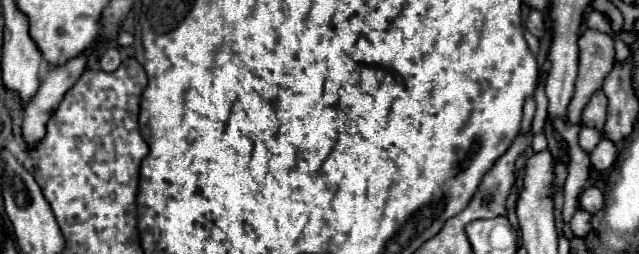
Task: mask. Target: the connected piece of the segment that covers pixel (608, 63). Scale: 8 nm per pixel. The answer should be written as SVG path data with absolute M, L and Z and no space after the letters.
M585 29L579 35L579 77L575 83L575 93L571 107L567 107L567 123L579 125L583 107L589 103L591 95L601 89L605 77L615 65L613 39L609 35Z

